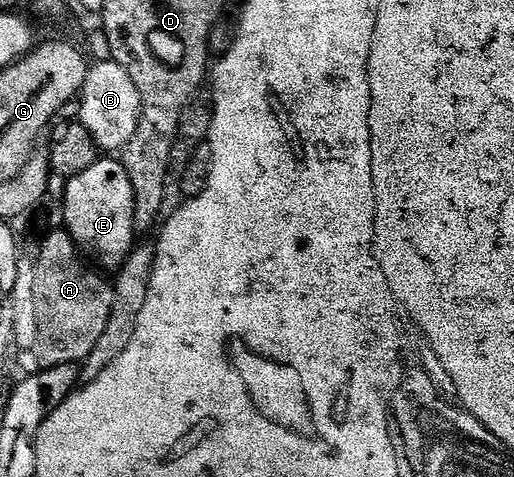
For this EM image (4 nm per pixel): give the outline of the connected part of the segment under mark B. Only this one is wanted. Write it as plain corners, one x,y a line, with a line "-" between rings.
113,61
105,62
98,63
95,67
93,64
87,70
86,80
76,103
79,115
77,118
99,152
118,153
126,148
128,141
132,141
136,133
139,113
142,111
142,98
120,64

